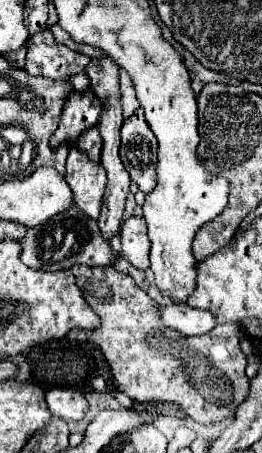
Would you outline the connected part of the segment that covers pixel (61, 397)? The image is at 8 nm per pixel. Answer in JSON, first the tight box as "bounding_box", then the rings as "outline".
{"bounding_box":[46,388,88,420],"outline":[[[54,388],[46,392],[46,404],[54,416],[64,420],[82,420],[88,408],[84,396],[72,388]]]}

